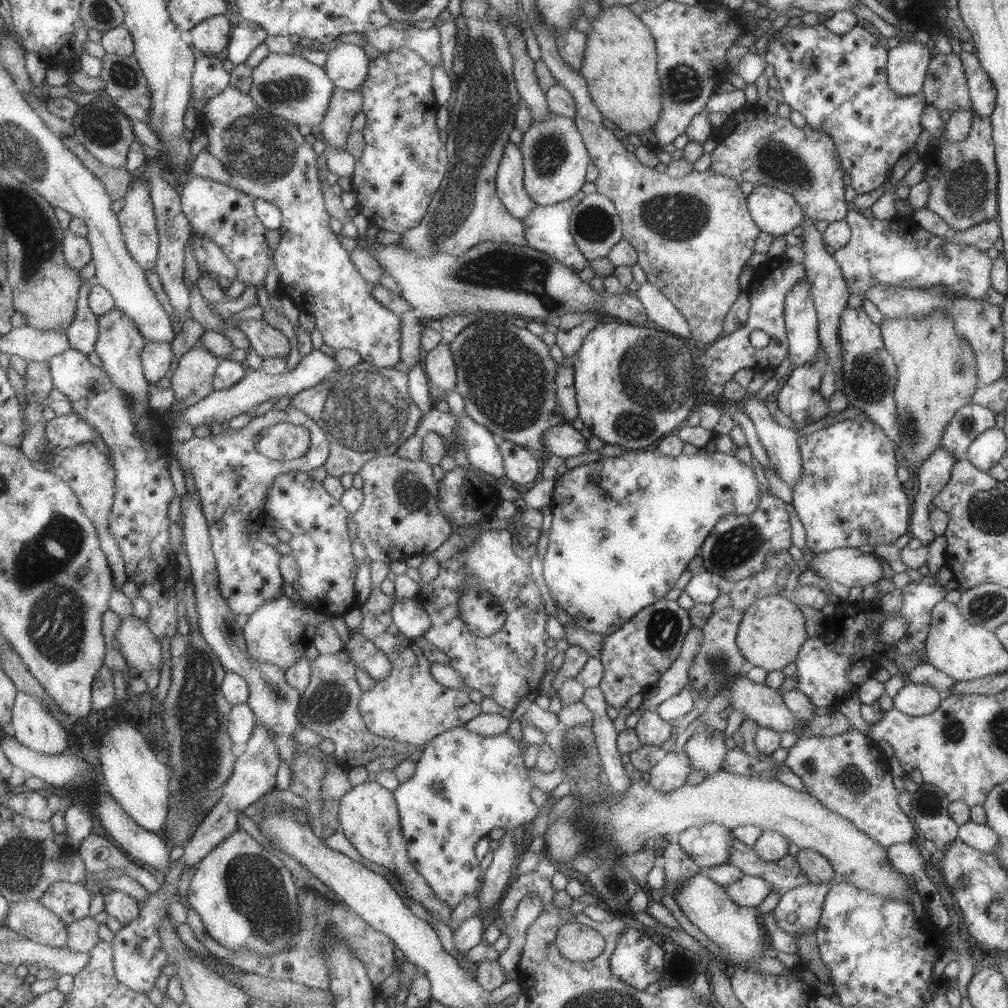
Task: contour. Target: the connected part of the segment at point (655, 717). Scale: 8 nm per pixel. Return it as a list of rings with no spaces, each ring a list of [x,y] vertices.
[[[651,709],[640,714],[633,729],[641,745],[659,747],[669,738],[673,727],[673,723],[661,720],[655,709]]]

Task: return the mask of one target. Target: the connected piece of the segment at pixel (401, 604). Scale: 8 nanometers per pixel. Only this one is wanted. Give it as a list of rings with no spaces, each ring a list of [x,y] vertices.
[[[395,600],[390,613],[394,625],[407,638],[415,640],[424,636],[430,627],[429,615],[417,600]]]

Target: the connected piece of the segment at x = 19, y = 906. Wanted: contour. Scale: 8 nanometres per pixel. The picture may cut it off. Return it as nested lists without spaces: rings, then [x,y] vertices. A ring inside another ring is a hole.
[[[40,900],[11,903],[6,924],[20,932],[23,938],[58,949],[69,949],[68,925]]]

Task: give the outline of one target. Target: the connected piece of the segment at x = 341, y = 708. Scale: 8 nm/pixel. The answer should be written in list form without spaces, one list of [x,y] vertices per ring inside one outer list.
[[[343,648],[335,654],[319,654],[310,662],[311,677],[300,700],[300,724],[319,736],[329,738],[334,744],[332,755],[349,769],[354,766],[365,766],[369,760],[379,756],[405,756],[405,760],[416,763],[422,748],[400,743],[374,735],[366,726],[358,709],[362,696],[361,688],[355,679],[356,666],[352,663]]]

